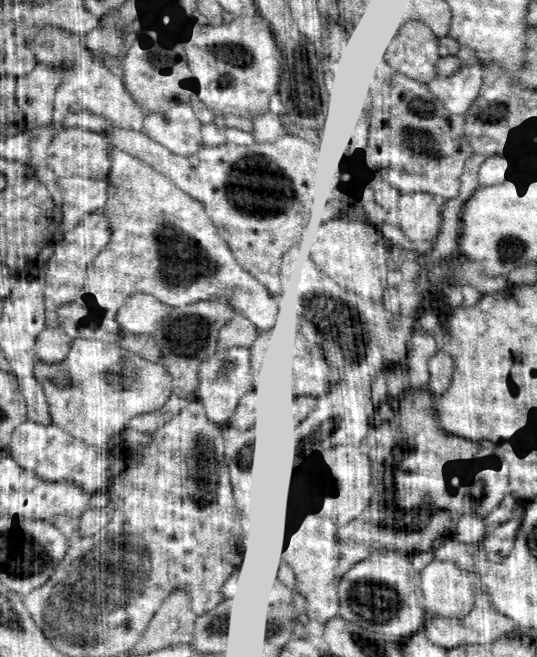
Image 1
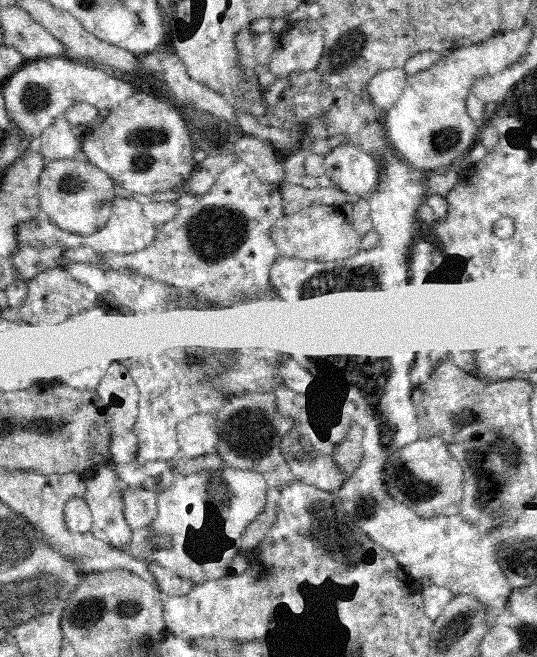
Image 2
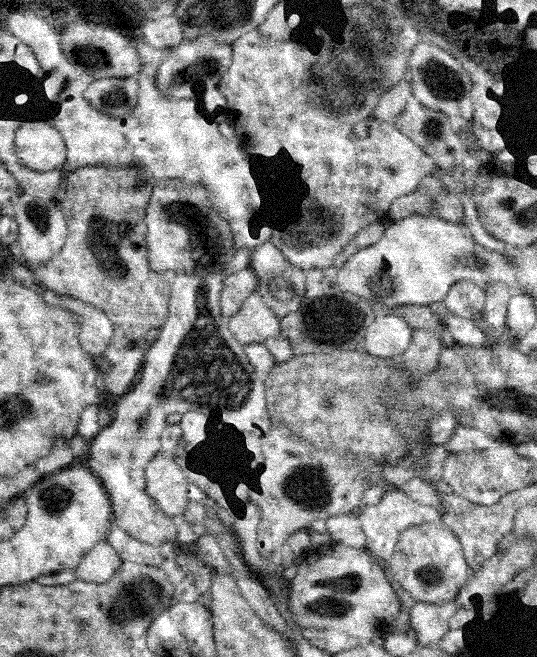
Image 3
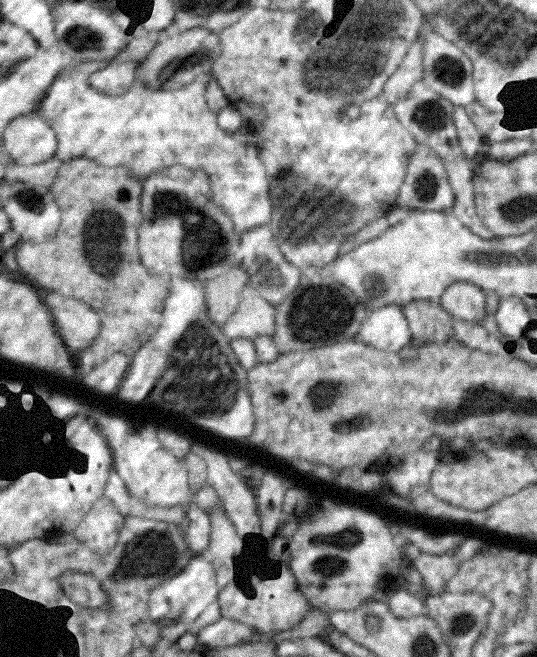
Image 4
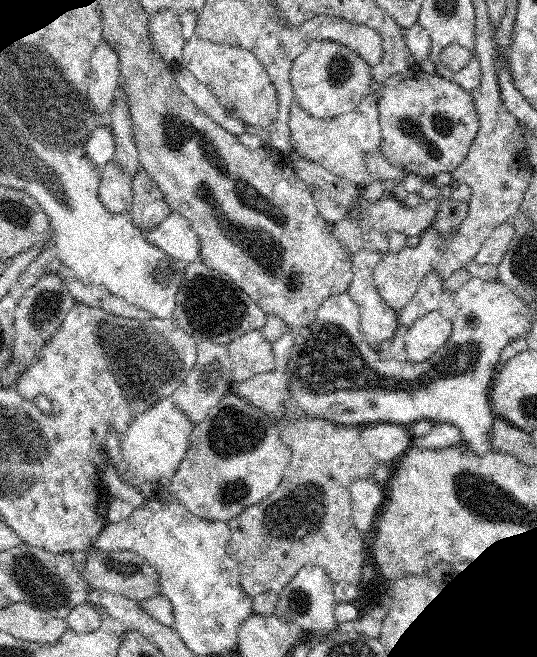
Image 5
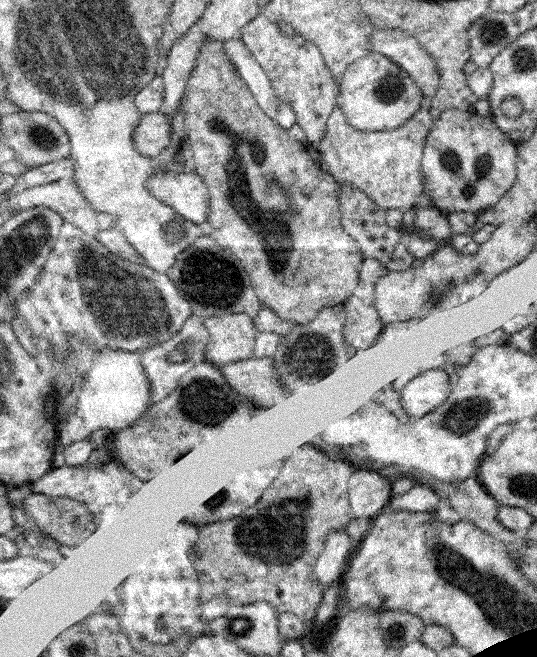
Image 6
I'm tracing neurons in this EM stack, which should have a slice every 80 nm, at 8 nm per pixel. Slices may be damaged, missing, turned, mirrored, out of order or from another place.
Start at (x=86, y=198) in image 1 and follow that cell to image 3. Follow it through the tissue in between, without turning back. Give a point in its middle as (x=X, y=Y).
(x=463, y=438)

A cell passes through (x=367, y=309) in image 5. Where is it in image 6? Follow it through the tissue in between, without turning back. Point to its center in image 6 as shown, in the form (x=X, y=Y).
(x=363, y=327)

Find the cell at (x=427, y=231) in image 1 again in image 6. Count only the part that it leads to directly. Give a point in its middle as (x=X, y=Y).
(x=425, y=393)

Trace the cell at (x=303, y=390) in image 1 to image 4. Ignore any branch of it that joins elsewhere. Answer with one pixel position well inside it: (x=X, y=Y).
(x=253, y=316)

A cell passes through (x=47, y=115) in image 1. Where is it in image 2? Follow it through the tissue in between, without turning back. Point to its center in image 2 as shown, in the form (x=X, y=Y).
(x=17, y=201)

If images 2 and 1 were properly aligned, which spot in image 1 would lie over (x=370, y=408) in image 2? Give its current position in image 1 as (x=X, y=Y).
(x=334, y=380)

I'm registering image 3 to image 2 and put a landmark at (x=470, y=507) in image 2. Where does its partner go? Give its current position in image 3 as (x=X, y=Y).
(x=151, y=178)

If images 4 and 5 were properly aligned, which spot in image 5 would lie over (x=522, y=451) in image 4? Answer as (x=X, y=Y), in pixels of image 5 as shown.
(x=184, y=62)

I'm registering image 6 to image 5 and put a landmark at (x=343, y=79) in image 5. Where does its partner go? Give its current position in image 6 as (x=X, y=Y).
(x=397, y=97)

